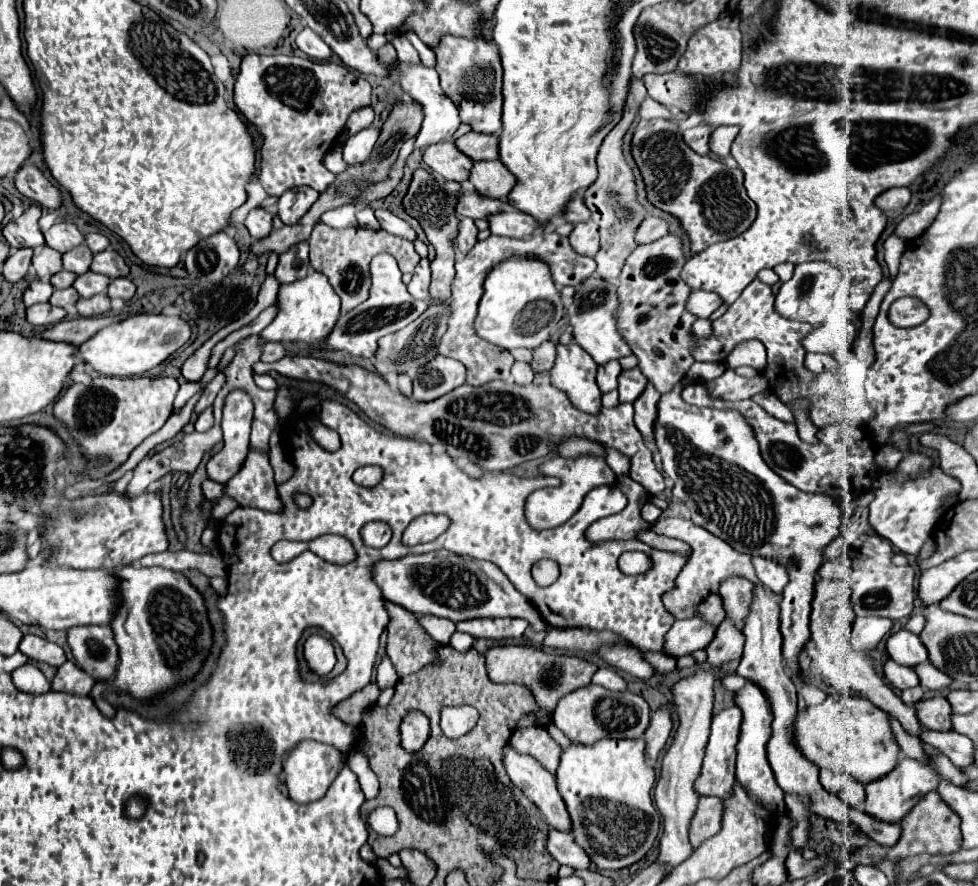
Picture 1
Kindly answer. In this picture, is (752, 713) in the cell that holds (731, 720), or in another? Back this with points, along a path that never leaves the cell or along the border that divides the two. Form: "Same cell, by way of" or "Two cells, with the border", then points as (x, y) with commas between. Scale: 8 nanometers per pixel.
Two cells, with the border (735, 706), (737, 708), (740, 708), (742, 712), (740, 736), (736, 747), (736, 781)

